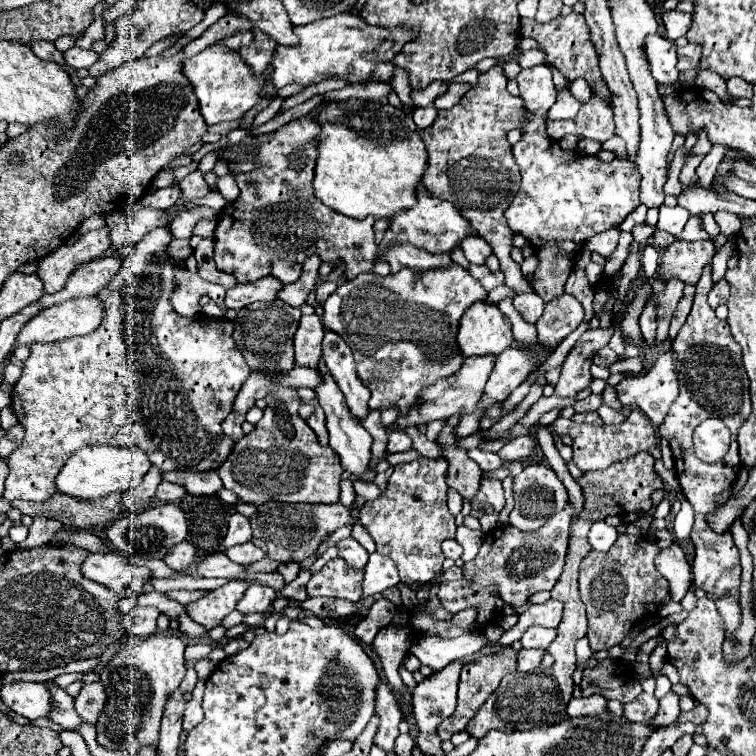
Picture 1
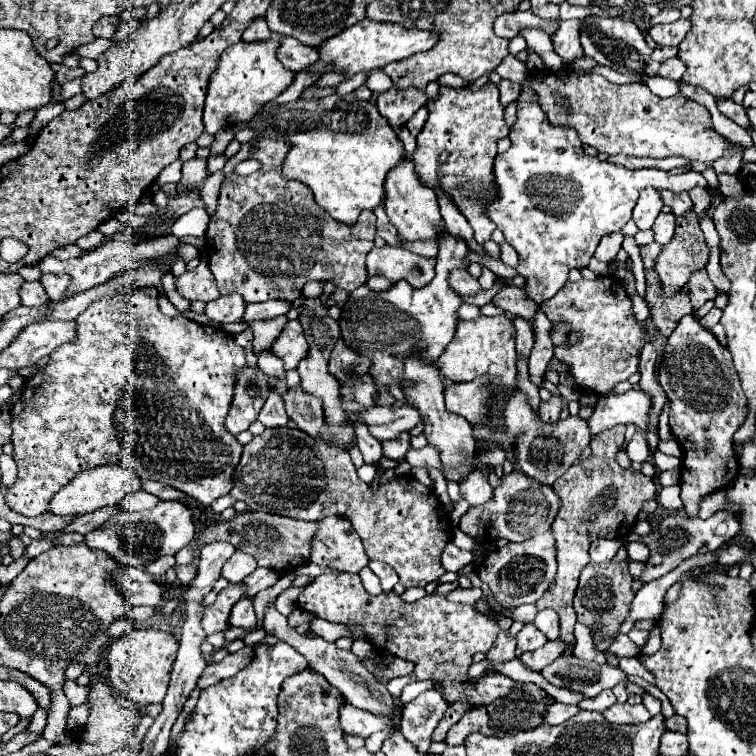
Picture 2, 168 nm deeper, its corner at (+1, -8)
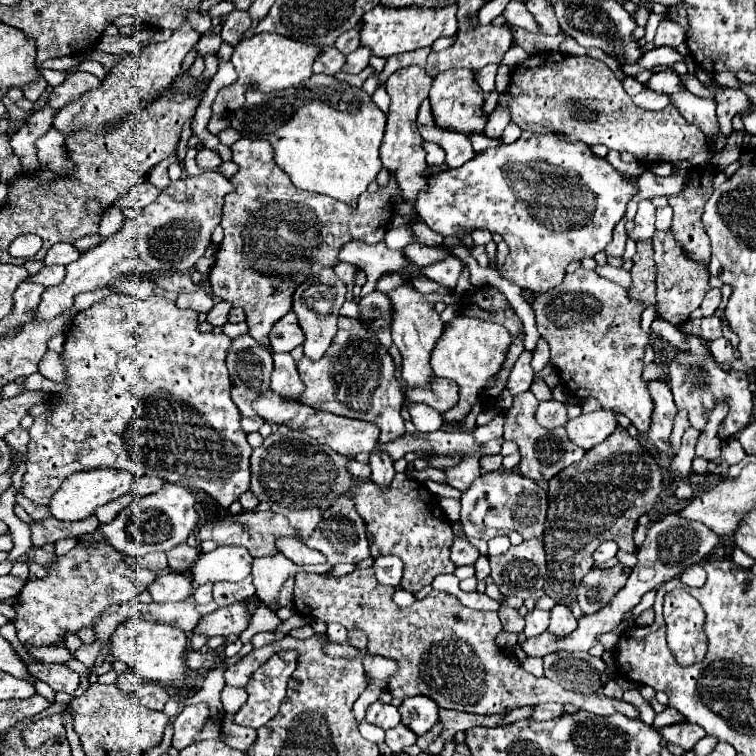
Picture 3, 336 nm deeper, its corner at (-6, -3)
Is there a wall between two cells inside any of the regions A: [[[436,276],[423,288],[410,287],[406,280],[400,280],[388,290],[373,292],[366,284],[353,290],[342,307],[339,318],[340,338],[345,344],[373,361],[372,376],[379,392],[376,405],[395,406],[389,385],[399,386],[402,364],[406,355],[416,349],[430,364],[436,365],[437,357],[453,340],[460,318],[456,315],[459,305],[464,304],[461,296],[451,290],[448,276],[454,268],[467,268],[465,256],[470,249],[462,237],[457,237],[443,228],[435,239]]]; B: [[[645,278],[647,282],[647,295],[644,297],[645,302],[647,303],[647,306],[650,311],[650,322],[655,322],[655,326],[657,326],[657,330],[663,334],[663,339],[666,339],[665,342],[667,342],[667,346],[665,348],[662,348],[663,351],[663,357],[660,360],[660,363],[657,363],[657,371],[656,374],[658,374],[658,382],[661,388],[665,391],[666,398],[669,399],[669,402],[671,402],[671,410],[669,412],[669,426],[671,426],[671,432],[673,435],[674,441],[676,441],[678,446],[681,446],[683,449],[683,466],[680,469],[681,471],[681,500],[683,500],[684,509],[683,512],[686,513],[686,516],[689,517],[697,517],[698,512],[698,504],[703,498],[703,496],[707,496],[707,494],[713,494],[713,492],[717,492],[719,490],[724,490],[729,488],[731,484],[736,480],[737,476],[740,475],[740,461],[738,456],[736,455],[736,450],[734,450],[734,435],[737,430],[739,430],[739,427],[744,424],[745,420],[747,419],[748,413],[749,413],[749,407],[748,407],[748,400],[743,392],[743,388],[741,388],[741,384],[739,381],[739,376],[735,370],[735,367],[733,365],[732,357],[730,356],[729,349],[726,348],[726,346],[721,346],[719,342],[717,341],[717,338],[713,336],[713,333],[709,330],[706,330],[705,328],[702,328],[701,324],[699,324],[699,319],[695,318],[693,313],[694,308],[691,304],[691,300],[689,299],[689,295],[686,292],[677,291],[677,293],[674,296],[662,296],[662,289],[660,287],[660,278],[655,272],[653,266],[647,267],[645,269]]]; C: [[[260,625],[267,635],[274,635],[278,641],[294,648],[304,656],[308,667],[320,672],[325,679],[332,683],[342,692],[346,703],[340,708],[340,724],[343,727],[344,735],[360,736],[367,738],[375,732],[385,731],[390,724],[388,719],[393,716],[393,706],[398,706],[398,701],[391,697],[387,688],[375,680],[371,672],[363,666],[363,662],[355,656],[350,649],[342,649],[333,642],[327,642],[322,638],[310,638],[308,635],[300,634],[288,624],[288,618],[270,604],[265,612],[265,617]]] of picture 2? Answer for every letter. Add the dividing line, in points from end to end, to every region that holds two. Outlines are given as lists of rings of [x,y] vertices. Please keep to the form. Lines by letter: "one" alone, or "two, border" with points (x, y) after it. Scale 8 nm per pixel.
A: one
B: two, border (692, 314), (686, 314), (676, 324), (666, 339)
C: two, border (346, 703), (350, 703), (360, 709), (367, 709), (381, 714), (387, 719)

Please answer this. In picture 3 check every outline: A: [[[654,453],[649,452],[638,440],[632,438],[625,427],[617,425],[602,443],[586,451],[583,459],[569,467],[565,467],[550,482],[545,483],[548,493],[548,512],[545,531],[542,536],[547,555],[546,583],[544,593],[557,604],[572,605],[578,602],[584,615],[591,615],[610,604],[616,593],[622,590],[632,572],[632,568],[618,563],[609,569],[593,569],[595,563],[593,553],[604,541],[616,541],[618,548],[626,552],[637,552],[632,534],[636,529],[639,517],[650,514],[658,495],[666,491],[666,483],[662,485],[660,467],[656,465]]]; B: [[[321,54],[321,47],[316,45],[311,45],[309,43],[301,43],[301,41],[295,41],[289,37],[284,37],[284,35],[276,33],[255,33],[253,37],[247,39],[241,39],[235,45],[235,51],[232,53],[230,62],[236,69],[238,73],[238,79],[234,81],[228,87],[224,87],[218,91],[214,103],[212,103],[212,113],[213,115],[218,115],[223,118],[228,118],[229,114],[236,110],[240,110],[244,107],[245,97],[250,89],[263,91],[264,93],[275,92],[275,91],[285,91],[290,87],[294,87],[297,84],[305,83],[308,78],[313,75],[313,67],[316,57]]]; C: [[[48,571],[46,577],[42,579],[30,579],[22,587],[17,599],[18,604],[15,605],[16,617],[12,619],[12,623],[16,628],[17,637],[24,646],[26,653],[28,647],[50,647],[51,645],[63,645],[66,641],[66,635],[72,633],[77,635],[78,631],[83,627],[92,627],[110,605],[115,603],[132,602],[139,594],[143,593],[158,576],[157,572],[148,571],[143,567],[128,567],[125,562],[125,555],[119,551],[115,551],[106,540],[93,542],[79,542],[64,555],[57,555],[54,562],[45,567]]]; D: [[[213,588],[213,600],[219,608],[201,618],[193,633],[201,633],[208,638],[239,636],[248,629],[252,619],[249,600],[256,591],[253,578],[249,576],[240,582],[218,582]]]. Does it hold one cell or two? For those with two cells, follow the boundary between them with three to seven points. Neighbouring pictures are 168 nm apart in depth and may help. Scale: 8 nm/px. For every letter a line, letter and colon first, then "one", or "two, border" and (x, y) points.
A: two, border (592, 568), (579, 582), (576, 592), (577, 600)
B: one
C: one
D: two, border (248, 600), (243, 599), (231, 602), (219, 608)

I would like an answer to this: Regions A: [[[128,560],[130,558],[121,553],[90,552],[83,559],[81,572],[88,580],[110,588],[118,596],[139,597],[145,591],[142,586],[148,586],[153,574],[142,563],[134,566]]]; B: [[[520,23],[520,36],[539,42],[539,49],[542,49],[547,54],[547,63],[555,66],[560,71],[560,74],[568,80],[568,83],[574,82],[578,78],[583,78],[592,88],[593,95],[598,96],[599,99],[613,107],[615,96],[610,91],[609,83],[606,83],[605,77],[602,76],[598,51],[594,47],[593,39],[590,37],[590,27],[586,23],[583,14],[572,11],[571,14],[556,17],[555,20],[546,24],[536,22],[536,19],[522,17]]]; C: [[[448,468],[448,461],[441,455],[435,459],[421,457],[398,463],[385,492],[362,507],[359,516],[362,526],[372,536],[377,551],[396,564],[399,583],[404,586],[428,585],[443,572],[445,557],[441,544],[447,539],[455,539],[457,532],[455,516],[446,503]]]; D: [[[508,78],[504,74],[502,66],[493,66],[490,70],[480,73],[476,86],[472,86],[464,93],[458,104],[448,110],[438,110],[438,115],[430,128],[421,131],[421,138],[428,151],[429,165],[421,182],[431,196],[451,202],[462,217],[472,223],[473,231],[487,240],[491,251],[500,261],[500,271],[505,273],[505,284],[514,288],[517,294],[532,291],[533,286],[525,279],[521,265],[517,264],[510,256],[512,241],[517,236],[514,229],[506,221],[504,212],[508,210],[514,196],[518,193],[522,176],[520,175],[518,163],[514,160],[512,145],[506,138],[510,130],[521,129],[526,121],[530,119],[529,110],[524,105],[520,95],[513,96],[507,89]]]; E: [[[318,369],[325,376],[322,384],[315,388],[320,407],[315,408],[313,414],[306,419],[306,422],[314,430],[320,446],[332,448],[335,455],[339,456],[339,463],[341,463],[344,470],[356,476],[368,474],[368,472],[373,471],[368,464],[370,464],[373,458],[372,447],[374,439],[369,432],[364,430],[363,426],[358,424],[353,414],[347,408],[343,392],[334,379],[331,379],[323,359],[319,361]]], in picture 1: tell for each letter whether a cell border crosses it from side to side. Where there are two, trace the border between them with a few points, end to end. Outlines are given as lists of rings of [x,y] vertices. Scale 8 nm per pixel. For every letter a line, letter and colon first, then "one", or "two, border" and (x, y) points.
A: one
B: one
C: one
D: one
E: two, border (321, 406), (325, 417), (329, 446)

